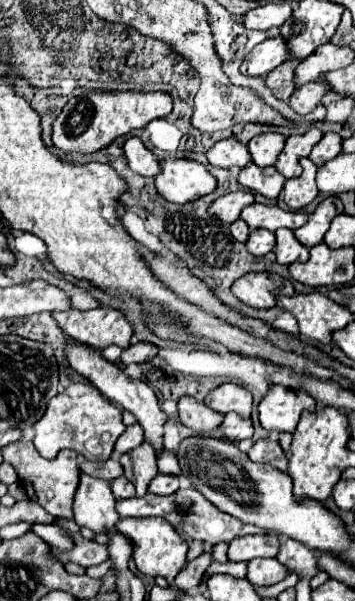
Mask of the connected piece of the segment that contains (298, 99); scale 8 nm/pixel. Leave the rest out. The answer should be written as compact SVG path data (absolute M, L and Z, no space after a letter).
M314 81L314 83L306 83L304 87L298 87L290 99L288 99L288 105L300 113L300 115L306 115L310 111L316 109L316 105L320 103L320 99L324 97L324 93L328 91L328 87L324 87L324 81Z

